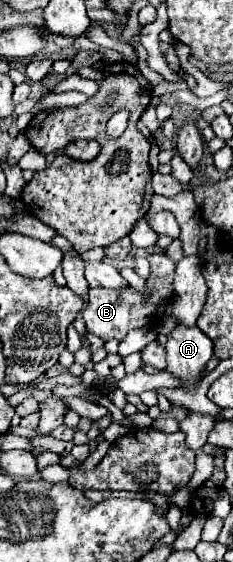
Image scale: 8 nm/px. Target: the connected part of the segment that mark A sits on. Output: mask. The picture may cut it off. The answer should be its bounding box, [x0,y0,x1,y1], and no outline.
[168,325,212,389]

